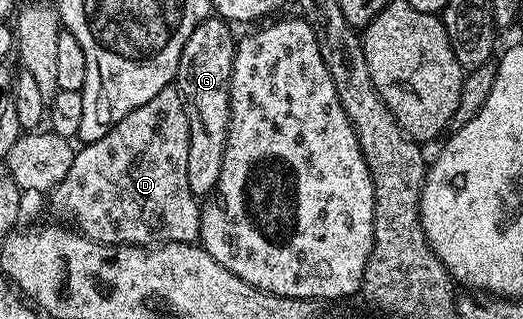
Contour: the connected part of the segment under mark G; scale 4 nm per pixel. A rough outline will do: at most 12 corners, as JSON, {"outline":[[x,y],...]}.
{"outline":[[208,16],[185,40],[177,89],[189,188],[221,176],[236,35]]}

